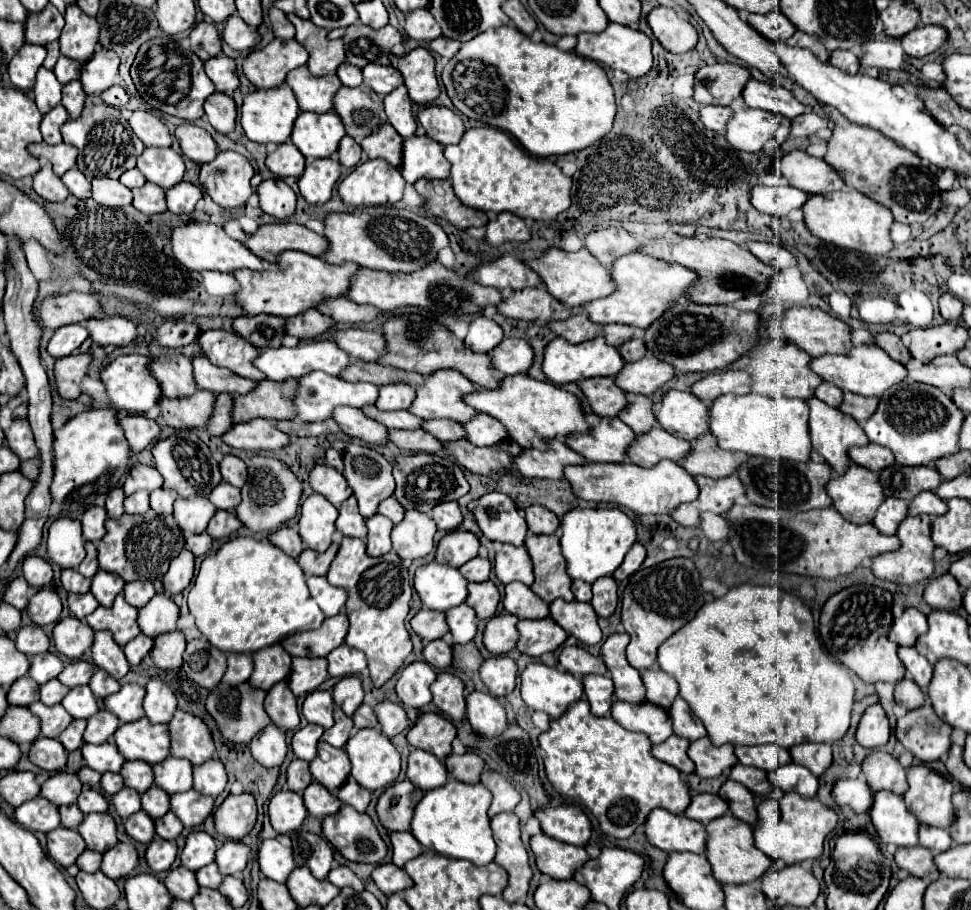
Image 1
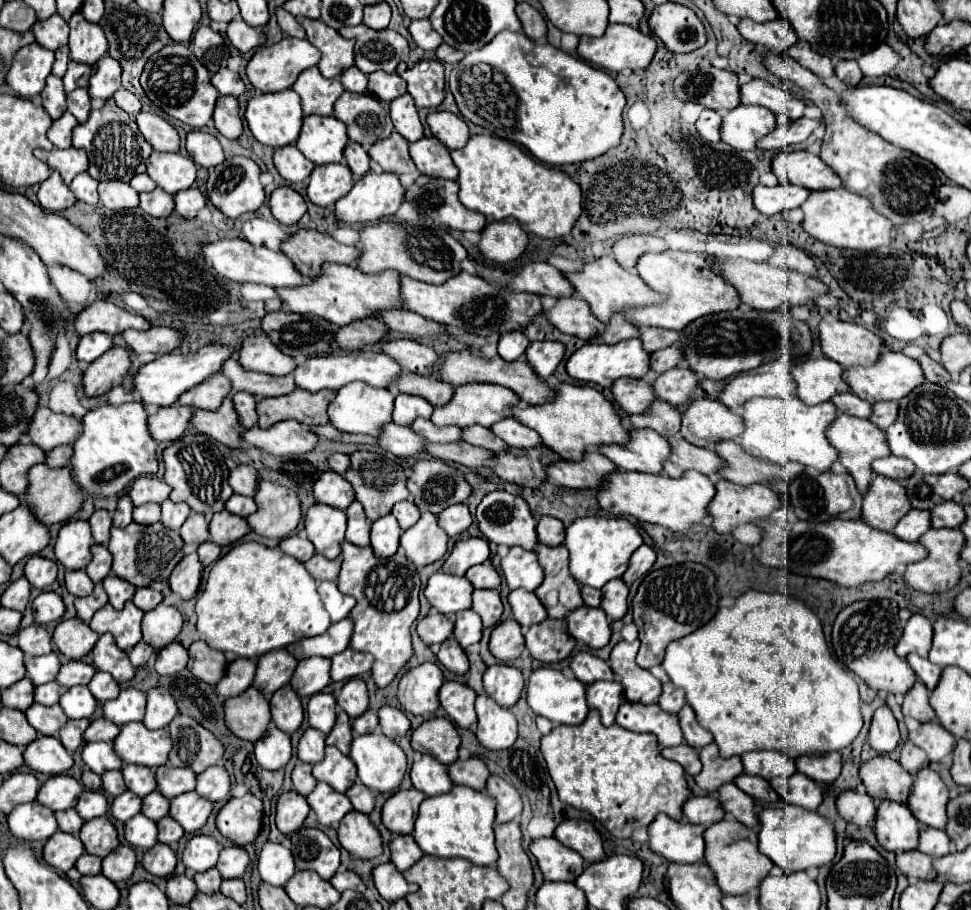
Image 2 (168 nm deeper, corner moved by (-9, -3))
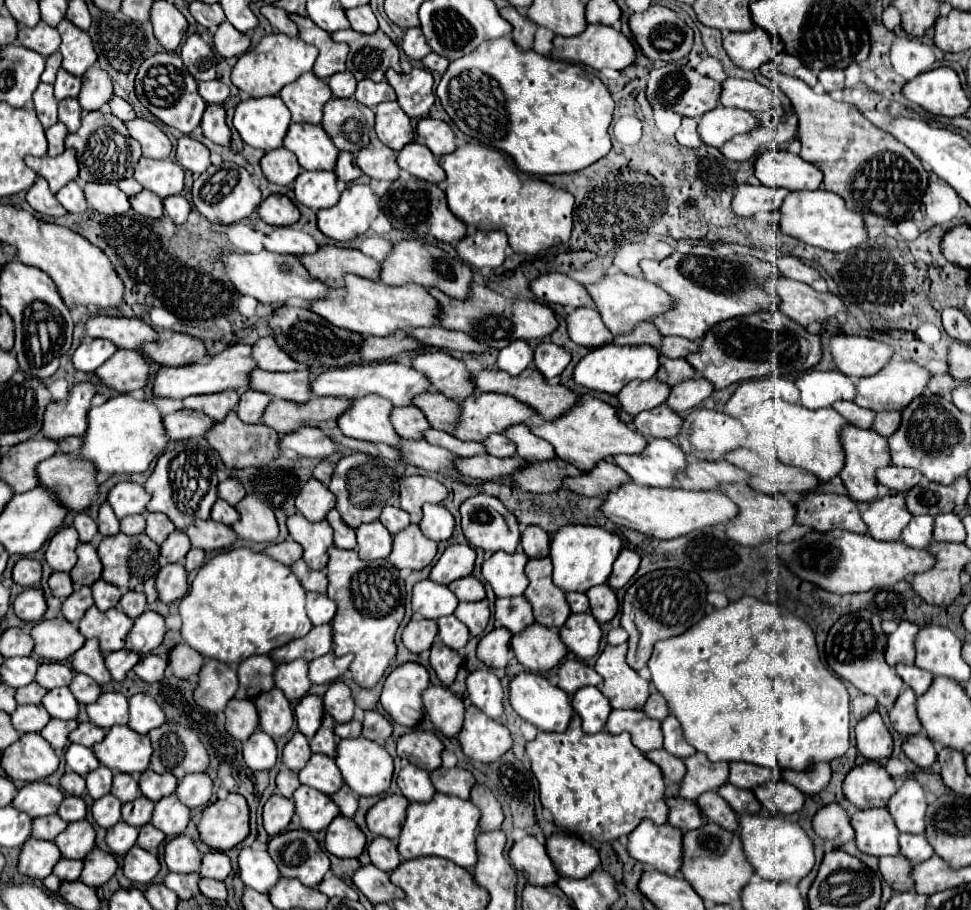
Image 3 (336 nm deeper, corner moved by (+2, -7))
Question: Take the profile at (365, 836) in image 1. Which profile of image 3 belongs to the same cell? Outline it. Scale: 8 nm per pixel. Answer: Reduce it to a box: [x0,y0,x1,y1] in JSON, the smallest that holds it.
[326,815,366,859]

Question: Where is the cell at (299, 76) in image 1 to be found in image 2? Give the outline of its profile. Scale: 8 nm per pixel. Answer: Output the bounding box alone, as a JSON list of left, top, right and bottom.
[291,67,343,115]

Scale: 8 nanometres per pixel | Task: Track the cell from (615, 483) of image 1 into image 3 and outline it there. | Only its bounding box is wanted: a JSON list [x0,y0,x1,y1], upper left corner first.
[602,483,738,539]

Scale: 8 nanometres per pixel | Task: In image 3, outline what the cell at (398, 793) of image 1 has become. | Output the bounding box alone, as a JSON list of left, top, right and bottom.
[366,795,408,839]

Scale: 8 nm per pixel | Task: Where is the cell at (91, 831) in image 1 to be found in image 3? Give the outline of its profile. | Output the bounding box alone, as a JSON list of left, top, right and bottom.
[54,819,96,859]

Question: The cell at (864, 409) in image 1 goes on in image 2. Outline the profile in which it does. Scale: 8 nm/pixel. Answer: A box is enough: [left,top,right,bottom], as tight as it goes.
[871,401,897,431]

